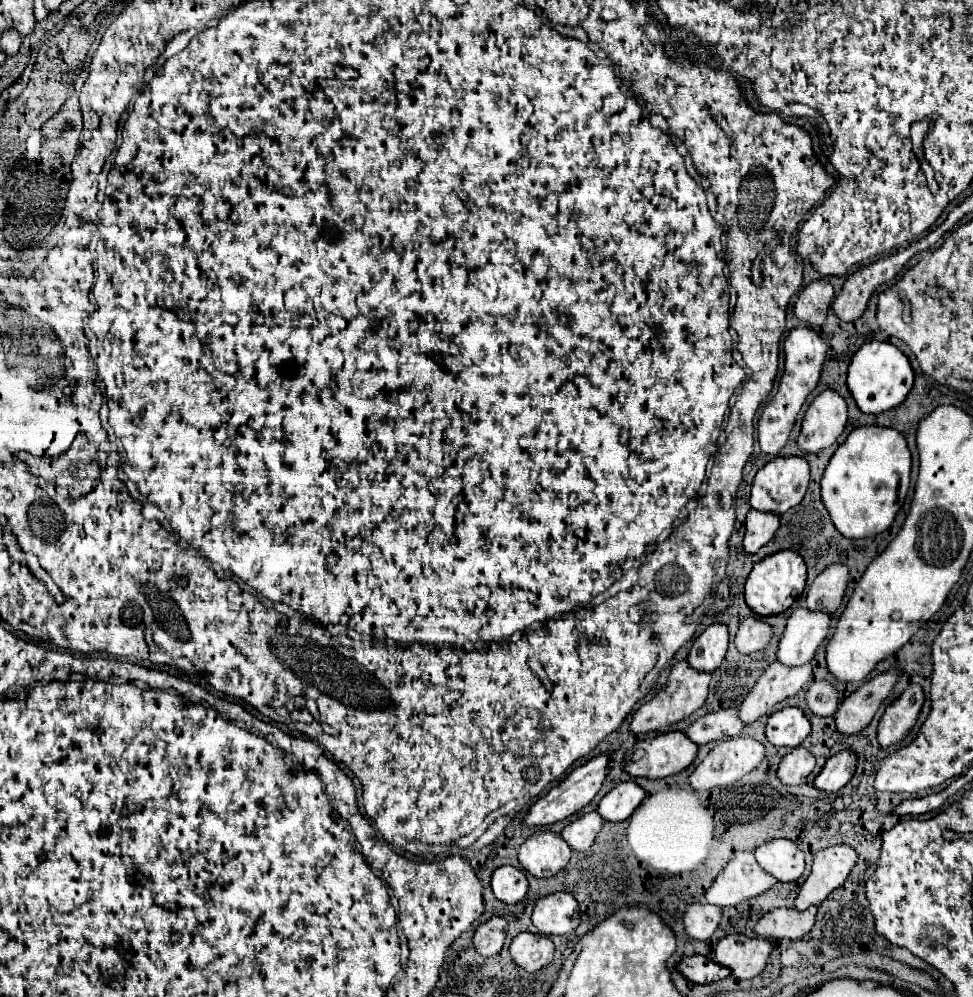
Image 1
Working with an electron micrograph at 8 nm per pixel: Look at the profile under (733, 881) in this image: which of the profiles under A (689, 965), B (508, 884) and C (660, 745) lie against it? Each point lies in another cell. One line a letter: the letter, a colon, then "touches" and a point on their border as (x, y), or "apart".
A: apart
B: apart
C: apart

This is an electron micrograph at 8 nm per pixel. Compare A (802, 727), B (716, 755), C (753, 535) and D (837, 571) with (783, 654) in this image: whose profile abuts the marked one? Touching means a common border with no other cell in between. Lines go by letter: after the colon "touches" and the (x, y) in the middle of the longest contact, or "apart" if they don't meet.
A: apart
B: apart
C: apart
D: touches (817, 610)

